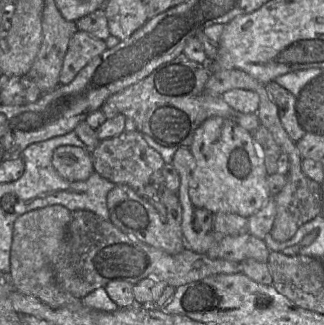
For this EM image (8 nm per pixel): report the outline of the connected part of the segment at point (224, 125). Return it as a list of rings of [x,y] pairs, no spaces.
[[[213,116],[195,130],[189,148],[193,155],[189,197],[195,208],[248,218],[269,201],[272,195],[264,159],[253,135],[246,129],[230,119]]]

